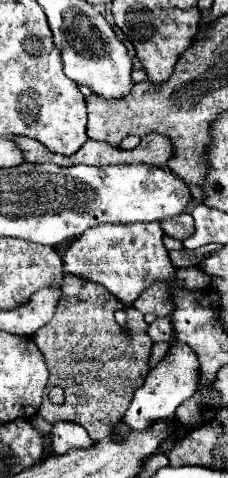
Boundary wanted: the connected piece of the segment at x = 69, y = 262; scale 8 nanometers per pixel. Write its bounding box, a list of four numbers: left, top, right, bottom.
[63,222,175,306]

